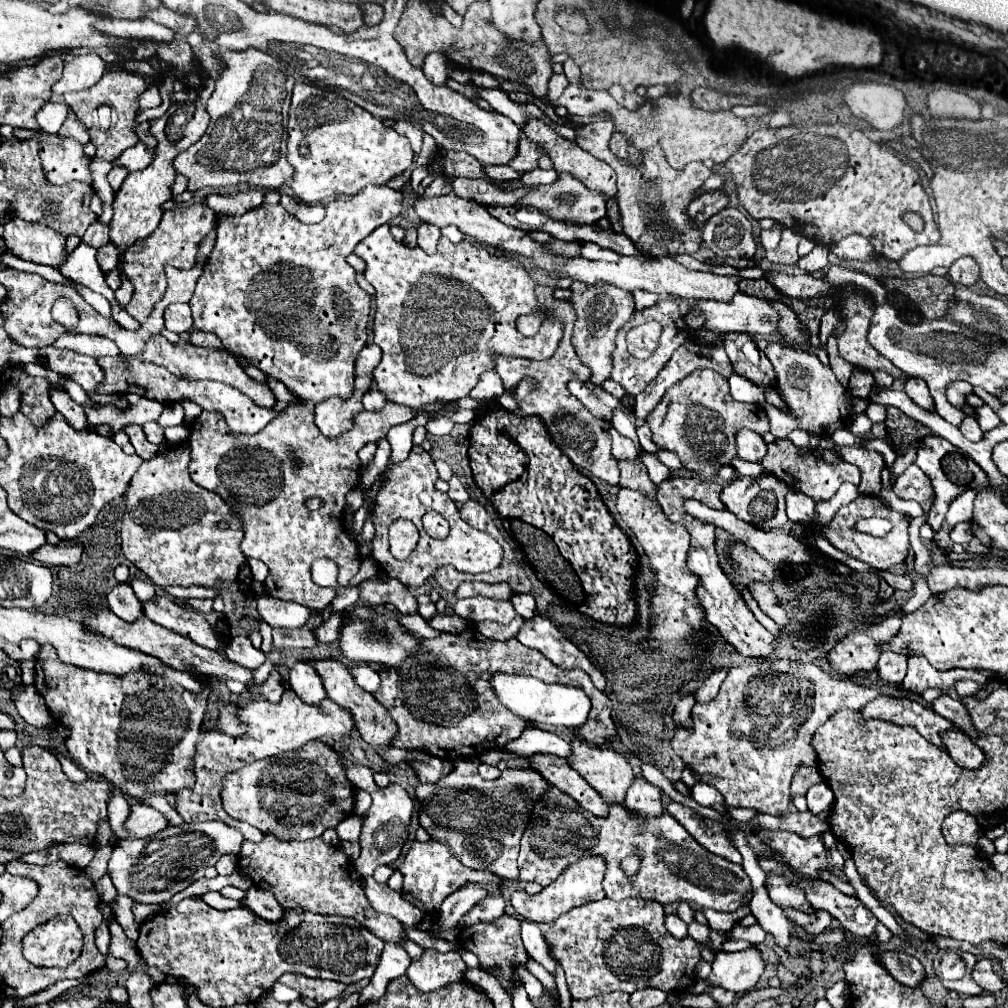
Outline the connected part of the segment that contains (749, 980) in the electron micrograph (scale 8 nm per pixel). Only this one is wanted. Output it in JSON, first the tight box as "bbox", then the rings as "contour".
{"bbox":[688,948,764,994],"contour":[[[748,948],[742,952],[718,952],[708,980],[698,980],[692,988],[688,988],[688,992],[700,994],[708,984],[712,984],[742,994],[756,986],[762,972],[764,960],[760,958],[760,952],[756,948]]]}

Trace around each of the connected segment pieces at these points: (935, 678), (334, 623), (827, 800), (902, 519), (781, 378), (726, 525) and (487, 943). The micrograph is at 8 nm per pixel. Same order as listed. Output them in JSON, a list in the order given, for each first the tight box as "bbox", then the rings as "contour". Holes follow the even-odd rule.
[{"bbox":[900,656,992,694],"contour":[[[910,656],[908,674],[906,674],[906,680],[900,684],[900,690],[920,694],[926,688],[940,688],[944,692],[952,692],[956,682],[960,682],[960,680],[978,680],[980,684],[986,684],[990,678],[992,678],[992,674],[986,670],[952,668],[952,670],[940,672],[940,670],[932,668],[924,656]]]},{"bbox":[314,612,344,642],"contour":[[[336,612],[330,616],[328,622],[320,624],[318,628],[314,628],[314,636],[318,642],[336,642],[338,634],[340,634],[340,626],[342,626],[342,614],[344,612]]]},{"bbox":[806,784,834,814],"contour":[[[816,784],[816,786],[812,786],[808,790],[808,794],[806,794],[806,800],[808,800],[808,810],[812,814],[830,810],[832,804],[834,804],[834,796],[832,796],[832,790],[828,788],[828,784]]]},{"bbox":[818,494,908,570],"contour":[[[860,494],[856,500],[852,500],[848,506],[840,508],[834,518],[826,524],[822,524],[818,528],[822,532],[822,536],[834,546],[838,548],[840,552],[846,552],[848,556],[852,558],[858,558],[866,564],[870,564],[872,568],[878,568],[878,570],[888,570],[892,568],[894,564],[900,564],[904,562],[906,558],[906,550],[908,550],[908,516],[902,514],[902,512],[894,512],[892,508],[888,508],[878,496],[866,496],[866,494]],[[868,516],[880,516],[880,518],[886,518],[892,522],[892,530],[890,534],[886,534],[884,538],[874,538],[874,536],[868,536],[868,534],[862,534],[856,530],[856,522],[862,520],[862,518],[868,518]]]},{"bbox":[764,344,848,438],"contour":[[[768,344],[764,354],[776,366],[776,378],[780,382],[782,398],[786,402],[792,402],[788,404],[790,410],[800,418],[800,426],[770,426],[770,432],[776,438],[786,438],[794,428],[802,428],[818,436],[830,436],[834,430],[848,424],[848,396],[830,366],[824,366],[818,356],[810,352],[784,348],[780,344]]]},{"bbox":[684,498,812,564],"contour":[[[692,498],[684,500],[684,510],[686,510],[690,516],[698,518],[700,522],[704,522],[704,524],[714,524],[716,528],[726,530],[734,540],[746,544],[748,548],[752,548],[756,554],[760,554],[764,560],[768,560],[768,562],[772,562],[772,564],[780,564],[780,562],[786,562],[786,564],[808,564],[808,562],[812,562],[810,550],[808,550],[800,540],[796,540],[796,538],[790,536],[790,534],[782,534],[780,530],[760,530],[760,528],[754,528],[752,524],[746,524],[746,522],[738,520],[738,518],[736,518],[732,512],[728,512],[728,510],[712,510],[712,508],[708,508],[706,504],[696,502],[696,500],[692,500]]]},{"bbox":[456,914,528,994],"contour":[[[504,914],[502,918],[494,920],[494,922],[480,922],[480,924],[474,924],[474,926],[468,926],[468,928],[462,928],[456,936],[456,942],[473,952],[478,958],[480,958],[480,968],[484,972],[492,972],[494,968],[500,970],[500,976],[498,976],[498,982],[502,984],[502,988],[510,994],[510,988],[512,986],[522,986],[524,982],[518,978],[516,974],[516,966],[524,966],[528,962],[528,952],[522,944],[522,938],[520,938],[520,922],[508,914]]]}]

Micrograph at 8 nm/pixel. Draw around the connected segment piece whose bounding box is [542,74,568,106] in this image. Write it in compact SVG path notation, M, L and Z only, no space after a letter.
M552 74L550 82L548 82L548 92L546 92L546 96L542 98L542 102L552 106L552 104L560 98L560 94L564 92L566 86L568 86L568 80L566 80L564 74Z

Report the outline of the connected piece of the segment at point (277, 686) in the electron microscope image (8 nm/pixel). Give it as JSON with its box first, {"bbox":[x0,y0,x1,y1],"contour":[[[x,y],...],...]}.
{"bbox":[252,670,282,702],"contour":[[[274,670],[272,674],[270,674],[270,678],[268,678],[268,682],[264,682],[264,684],[260,684],[260,686],[252,686],[252,692],[254,694],[258,694],[258,696],[264,696],[266,700],[272,700],[272,702],[276,702],[276,700],[280,700],[280,696],[282,696],[282,684],[280,684],[280,674]]]}

